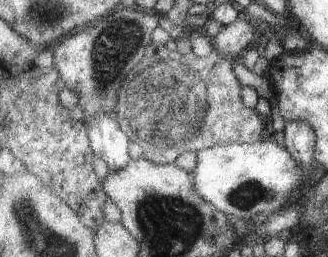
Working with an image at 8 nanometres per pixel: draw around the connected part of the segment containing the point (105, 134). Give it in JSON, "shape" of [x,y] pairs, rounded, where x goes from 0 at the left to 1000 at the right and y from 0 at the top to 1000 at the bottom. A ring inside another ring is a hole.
{"shape":[[[305,428],[265,494],[277,576],[296,611],[326,634],[332,665],[354,669],[390,646],[399,537],[341,444]]]}

